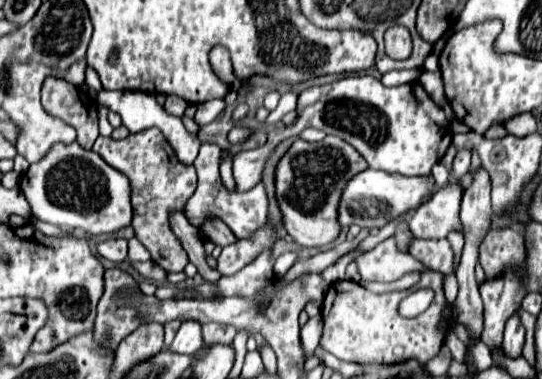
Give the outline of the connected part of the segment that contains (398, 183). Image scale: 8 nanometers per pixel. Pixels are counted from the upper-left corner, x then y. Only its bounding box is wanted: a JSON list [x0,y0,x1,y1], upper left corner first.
[338,168,434,228]

